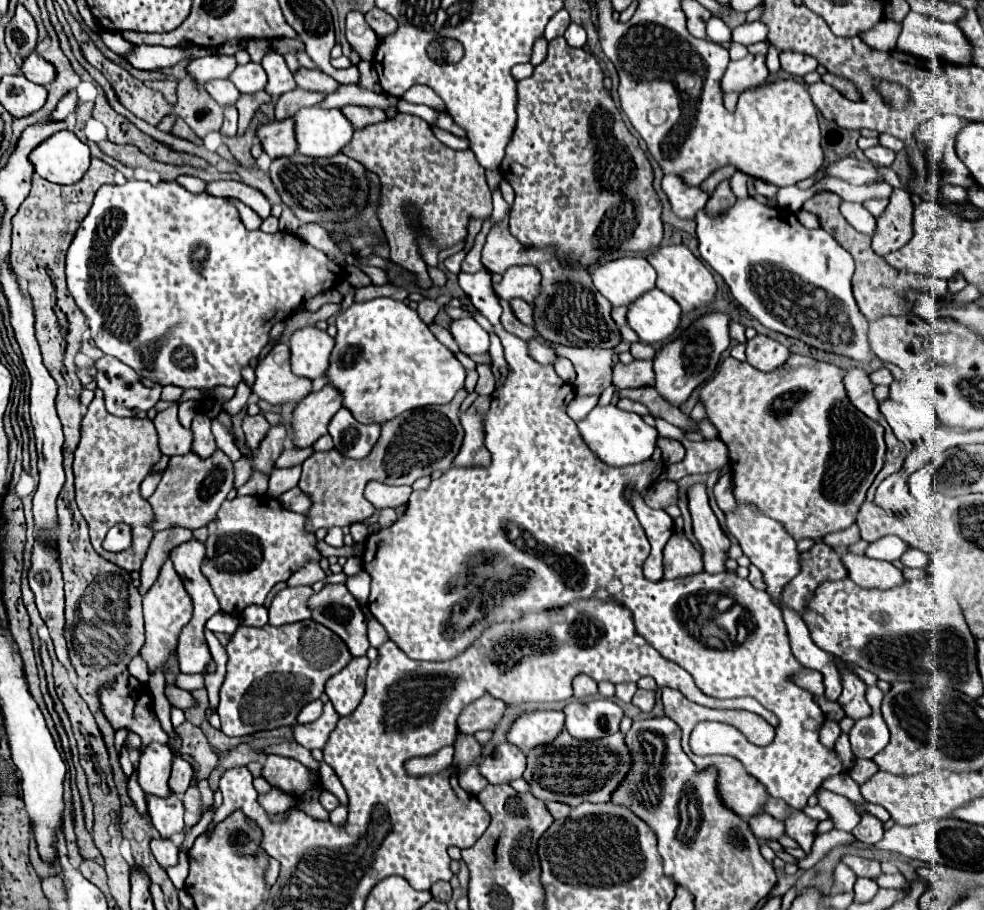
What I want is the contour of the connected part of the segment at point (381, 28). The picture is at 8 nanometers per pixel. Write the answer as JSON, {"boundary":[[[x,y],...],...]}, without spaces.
{"boundary":[[[372,8],[370,12],[364,14],[364,18],[366,18],[368,26],[376,32],[376,36],[378,36],[380,40],[382,40],[384,36],[394,34],[396,28],[398,28],[398,22],[396,22],[390,14],[386,14],[384,10],[380,10],[380,8]]]}

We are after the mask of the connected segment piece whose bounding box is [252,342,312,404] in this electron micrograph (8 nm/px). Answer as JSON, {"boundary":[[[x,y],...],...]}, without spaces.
{"boundary":[[[278,342],[256,366],[256,380],[252,384],[252,392],[270,404],[282,404],[282,402],[300,402],[312,388],[312,382],[308,378],[294,376],[290,370],[290,360],[288,360],[288,344]]]}

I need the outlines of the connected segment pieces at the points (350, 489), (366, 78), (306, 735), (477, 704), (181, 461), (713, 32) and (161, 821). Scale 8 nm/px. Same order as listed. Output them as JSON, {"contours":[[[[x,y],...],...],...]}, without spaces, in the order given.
{"contours":[[[[462,388],[452,402],[444,406],[426,406],[418,410],[408,410],[400,414],[396,420],[382,424],[382,436],[370,456],[364,460],[352,460],[342,456],[336,450],[314,452],[302,464],[302,478],[298,488],[310,496],[312,506],[308,510],[308,532],[316,532],[318,528],[332,526],[350,526],[356,522],[364,522],[374,514],[374,506],[364,498],[364,486],[370,480],[378,480],[390,486],[412,486],[422,476],[432,476],[434,472],[446,472],[464,438],[464,428],[460,424],[460,404],[468,396],[466,388]]],[[[360,61],[358,63],[358,68],[360,68],[360,86],[362,88],[368,88],[368,90],[380,90],[379,78],[377,72],[371,62]]],[[[330,702],[324,704],[324,710],[322,710],[322,716],[312,722],[312,724],[296,724],[292,726],[292,734],[294,734],[294,740],[308,748],[308,750],[314,750],[314,748],[324,748],[324,744],[328,742],[328,736],[330,732],[336,728],[340,716],[336,714],[334,706]]],[[[490,694],[474,700],[472,704],[468,704],[460,716],[458,716],[458,730],[472,734],[478,732],[480,728],[488,728],[494,730],[494,726],[500,722],[502,714],[504,714],[506,704],[498,698],[492,698]]],[[[216,450],[208,460],[202,460],[192,452],[188,452],[186,456],[170,458],[170,464],[162,474],[160,484],[156,486],[154,494],[148,498],[154,512],[150,528],[154,532],[160,532],[168,528],[196,530],[208,526],[216,518],[216,512],[224,502],[226,494],[232,490],[232,482],[234,482],[232,462],[220,450]]],[[[710,18],[706,22],[706,36],[708,40],[714,40],[714,42],[728,42],[732,38],[728,26],[720,18]]],[[[146,794],[146,804],[148,816],[162,838],[170,838],[172,834],[180,834],[184,830],[184,806],[176,794],[166,798]]]]}

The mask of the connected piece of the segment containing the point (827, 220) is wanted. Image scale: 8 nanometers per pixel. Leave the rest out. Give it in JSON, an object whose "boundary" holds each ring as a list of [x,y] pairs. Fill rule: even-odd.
{"boundary":[[[830,192],[816,194],[810,200],[806,200],[802,208],[812,212],[814,216],[818,216],[822,230],[832,234],[836,238],[836,242],[852,254],[854,264],[856,264],[856,270],[854,270],[854,276],[852,276],[852,292],[854,292],[854,300],[856,300],[860,312],[868,320],[876,320],[876,318],[882,318],[882,316],[908,314],[910,312],[908,304],[904,304],[904,300],[902,300],[902,294],[906,290],[932,292],[932,296],[946,296],[948,294],[946,280],[942,280],[942,278],[936,278],[936,276],[916,276],[916,274],[910,274],[910,272],[892,270],[892,266],[870,248],[870,236],[854,230],[844,220],[844,216],[840,214],[840,198],[836,194],[830,194]]]}

